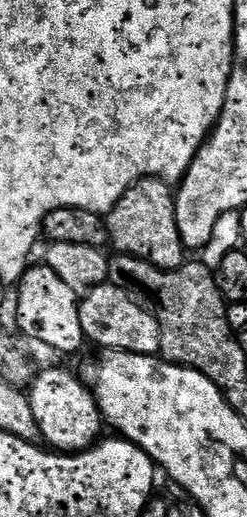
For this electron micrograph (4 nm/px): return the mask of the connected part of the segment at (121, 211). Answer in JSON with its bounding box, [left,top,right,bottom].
[104,178,187,270]

